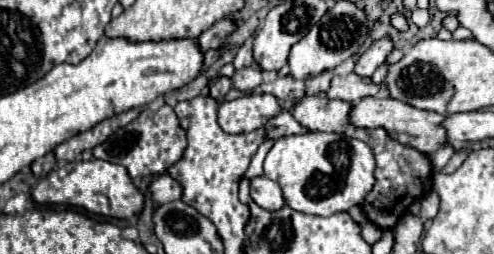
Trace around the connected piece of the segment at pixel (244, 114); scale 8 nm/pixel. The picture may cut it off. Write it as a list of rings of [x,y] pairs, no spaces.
[[[251,94],[219,106],[219,126],[229,134],[253,132],[263,128],[281,112],[281,104],[273,94]]]

